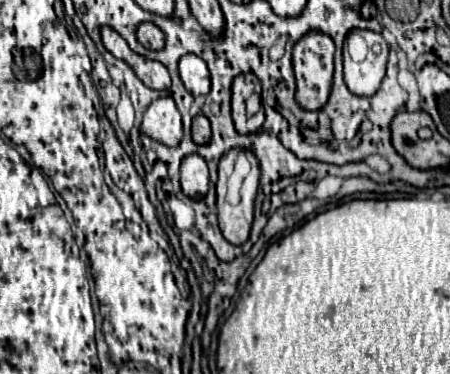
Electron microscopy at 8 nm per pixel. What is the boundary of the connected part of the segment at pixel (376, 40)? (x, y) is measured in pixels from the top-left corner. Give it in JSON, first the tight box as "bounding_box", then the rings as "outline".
{"bounding_box":[344,31,388,95],"outline":[[[358,31],[360,37],[368,43],[368,55],[364,61],[356,63],[350,59],[348,51],[344,53],[344,81],[352,95],[374,95],[386,73],[388,43],[380,33]]]}

